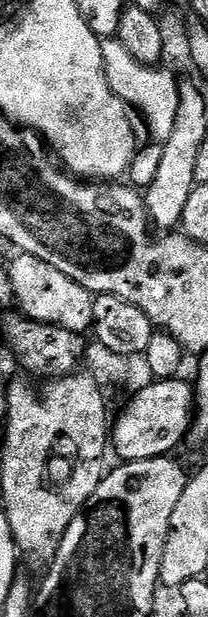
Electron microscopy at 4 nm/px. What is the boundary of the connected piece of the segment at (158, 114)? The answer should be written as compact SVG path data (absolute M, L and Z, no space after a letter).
M109 42L103 48L105 54L105 76L109 79L111 90L125 101L126 105L138 108L145 114L149 132L160 142L174 139L178 131L177 101L175 99L175 80L165 72L157 72L156 67L140 64L119 42Z

